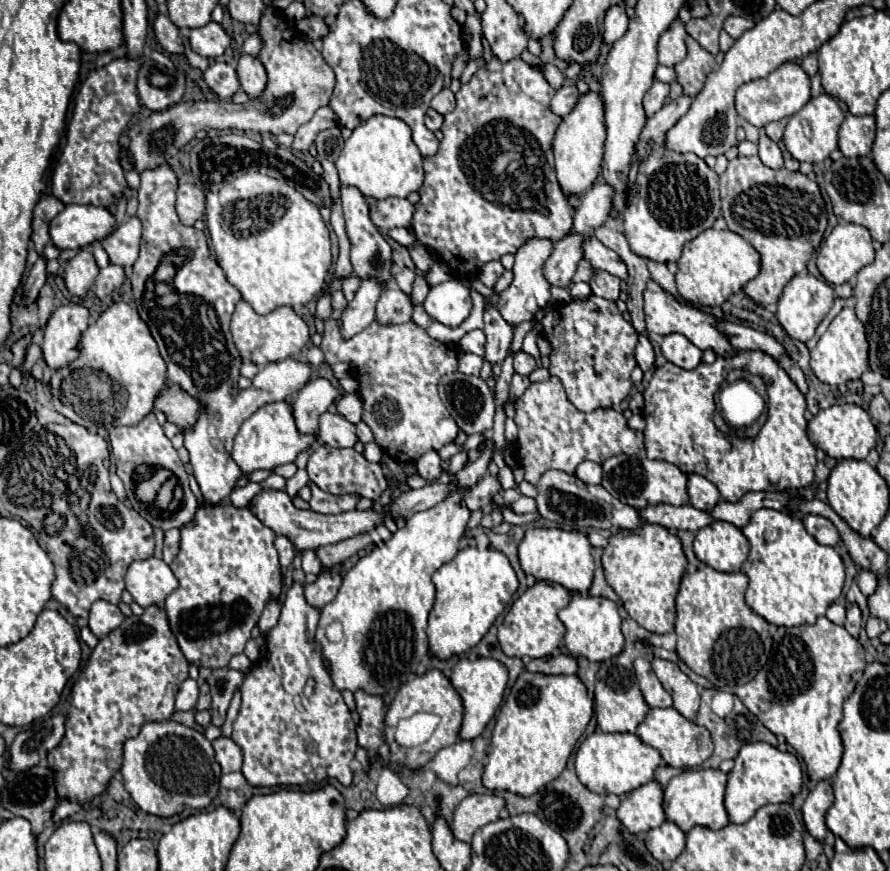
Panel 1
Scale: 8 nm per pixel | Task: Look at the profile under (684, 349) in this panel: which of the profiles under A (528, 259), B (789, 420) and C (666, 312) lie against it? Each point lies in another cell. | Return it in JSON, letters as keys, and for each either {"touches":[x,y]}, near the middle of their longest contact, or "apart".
{"A":"apart","B":{"touches":[682,367]},"C":{"touches":[687,339]}}

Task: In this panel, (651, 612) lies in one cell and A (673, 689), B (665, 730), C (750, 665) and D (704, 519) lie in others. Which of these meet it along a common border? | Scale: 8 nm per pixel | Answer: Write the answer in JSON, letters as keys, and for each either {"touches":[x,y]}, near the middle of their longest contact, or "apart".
{"A":"apart","B":"apart","C":{"touches":[675,600]},"D":{"touches":[661,525]}}

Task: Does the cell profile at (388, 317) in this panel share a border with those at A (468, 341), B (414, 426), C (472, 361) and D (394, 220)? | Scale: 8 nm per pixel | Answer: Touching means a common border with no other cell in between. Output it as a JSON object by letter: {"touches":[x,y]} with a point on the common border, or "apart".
{"A":"apart","B":{"touches":[391,324]},"C":"apart","D":"apart"}

